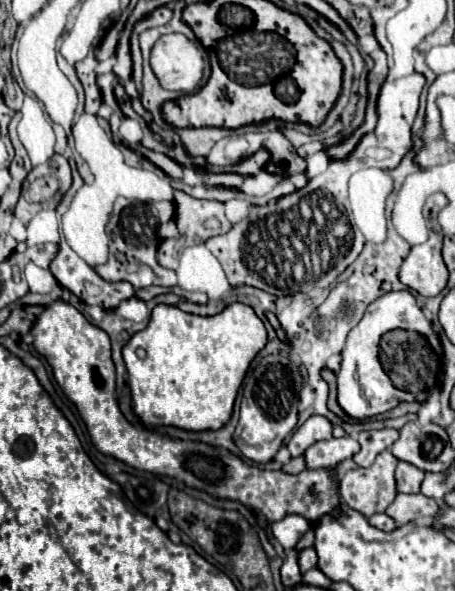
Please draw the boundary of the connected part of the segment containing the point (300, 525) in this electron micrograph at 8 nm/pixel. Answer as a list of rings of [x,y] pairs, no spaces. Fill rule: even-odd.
[[[297,514],[285,516],[283,520],[271,524],[273,536],[275,536],[277,542],[283,546],[283,550],[293,550],[295,544],[299,542],[299,538],[301,538],[309,528],[311,528],[311,522],[305,520],[303,516],[297,516]]]

